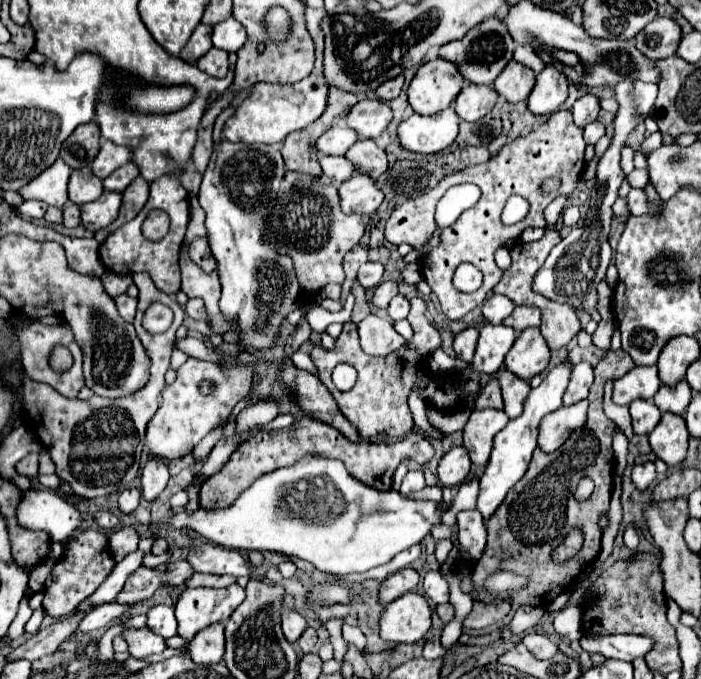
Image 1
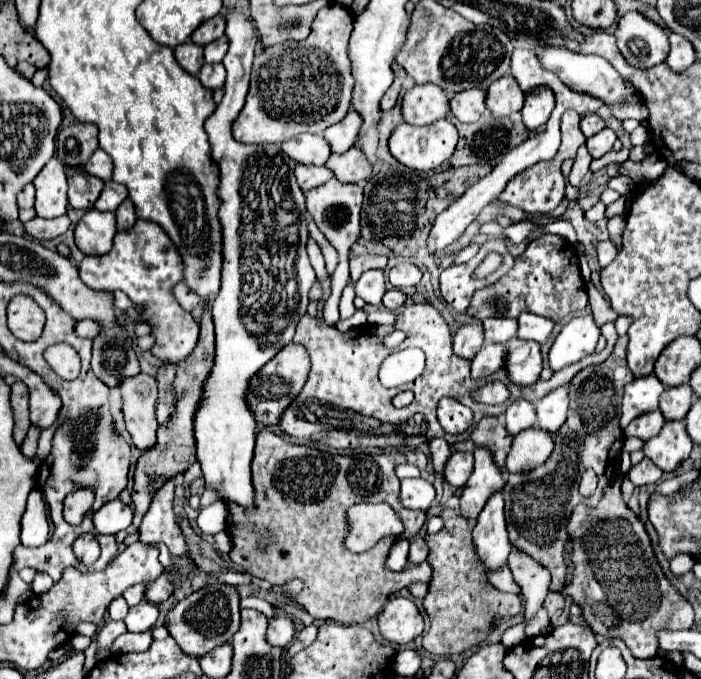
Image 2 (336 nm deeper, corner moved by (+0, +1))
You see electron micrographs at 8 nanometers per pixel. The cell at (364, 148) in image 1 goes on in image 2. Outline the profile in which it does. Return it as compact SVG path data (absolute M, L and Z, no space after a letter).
M353 146L351 150L343 154L331 154L325 166L331 168L335 178L341 182L363 184L371 176L371 162L365 158L363 150L357 146Z

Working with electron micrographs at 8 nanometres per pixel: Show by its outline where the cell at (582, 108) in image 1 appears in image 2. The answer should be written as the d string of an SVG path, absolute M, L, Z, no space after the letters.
M589 114L589 116L583 116L581 118L581 132L589 138L597 132L601 132L605 128L605 122L597 116L597 114Z

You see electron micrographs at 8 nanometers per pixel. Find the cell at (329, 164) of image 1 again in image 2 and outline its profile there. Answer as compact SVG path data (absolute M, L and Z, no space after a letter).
M297 164L295 176L297 176L297 182L303 192L309 192L333 178L333 174L331 174L331 170L327 170L327 166L303 166L303 164Z

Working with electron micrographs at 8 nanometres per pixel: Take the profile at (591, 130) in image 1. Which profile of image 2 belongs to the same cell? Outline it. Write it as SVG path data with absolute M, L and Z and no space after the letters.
M603 128L599 134L595 134L595 136L587 138L587 148L589 148L589 154L591 154L593 158L599 158L599 156L607 154L607 152L611 150L611 146L613 146L615 138L617 138L617 136L615 136L615 132L613 132L613 130Z

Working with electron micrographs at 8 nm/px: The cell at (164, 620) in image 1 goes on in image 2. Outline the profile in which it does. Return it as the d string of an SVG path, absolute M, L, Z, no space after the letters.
M143 600L137 606L129 608L129 614L125 616L123 622L127 624L129 632L147 632L155 626L157 618L159 618L159 608L149 600Z

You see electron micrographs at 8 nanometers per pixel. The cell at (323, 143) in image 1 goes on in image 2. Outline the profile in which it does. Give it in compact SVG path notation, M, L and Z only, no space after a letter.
M299 134L281 144L283 152L291 156L299 164L315 164L323 166L331 156L331 146L323 138L323 134Z

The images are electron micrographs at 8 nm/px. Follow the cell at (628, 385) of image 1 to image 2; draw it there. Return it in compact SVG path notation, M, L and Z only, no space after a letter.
M653 376L635 378L625 386L623 404L621 404L621 428L625 428L633 418L657 410L657 402L665 386Z

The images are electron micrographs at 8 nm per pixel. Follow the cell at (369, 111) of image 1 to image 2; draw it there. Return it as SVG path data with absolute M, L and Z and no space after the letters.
M349 110L349 114L343 118L343 122L329 126L325 130L325 138L331 142L331 150L341 154L341 152L349 150L351 146L355 146L361 124L363 124L363 118L359 118L359 114L355 114L355 110Z

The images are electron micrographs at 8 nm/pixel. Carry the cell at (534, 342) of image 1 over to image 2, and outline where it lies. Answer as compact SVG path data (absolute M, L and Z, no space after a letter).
M511 338L507 342L505 358L507 376L517 386L531 386L541 374L541 352L539 344L531 340Z

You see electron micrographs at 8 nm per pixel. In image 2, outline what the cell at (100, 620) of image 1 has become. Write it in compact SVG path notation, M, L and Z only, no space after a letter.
M135 584L123 592L123 598L127 600L129 606L135 606L145 598L145 590L147 590L147 584Z

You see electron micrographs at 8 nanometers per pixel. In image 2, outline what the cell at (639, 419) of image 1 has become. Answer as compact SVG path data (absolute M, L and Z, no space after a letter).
M659 410L651 412L651 414L643 414L643 418L635 418L635 422L631 422L631 426L627 426L625 436L635 436L641 440L649 440L653 436L657 436L661 432L665 424L665 418Z

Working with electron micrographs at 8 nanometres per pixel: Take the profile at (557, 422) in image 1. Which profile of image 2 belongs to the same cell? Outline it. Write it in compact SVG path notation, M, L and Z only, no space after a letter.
M529 428L523 430L519 436L513 438L511 452L507 454L505 468L509 472L527 472L543 464L549 456L553 444L553 434L547 434L543 428Z

